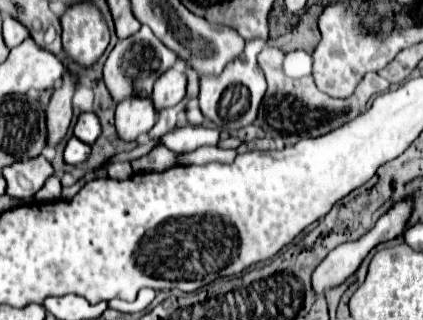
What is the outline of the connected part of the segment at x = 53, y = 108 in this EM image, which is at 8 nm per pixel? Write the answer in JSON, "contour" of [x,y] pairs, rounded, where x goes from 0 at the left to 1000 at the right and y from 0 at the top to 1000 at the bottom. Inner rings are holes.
{"contour":[[[156,228],[147,272],[128,278],[128,297],[109,334],[109,409],[113,409],[109,459],[118,466],[128,466],[161,409],[161,391],[170,378],[175,284],[180,284],[180,253],[165,241],[165,228]]]}

